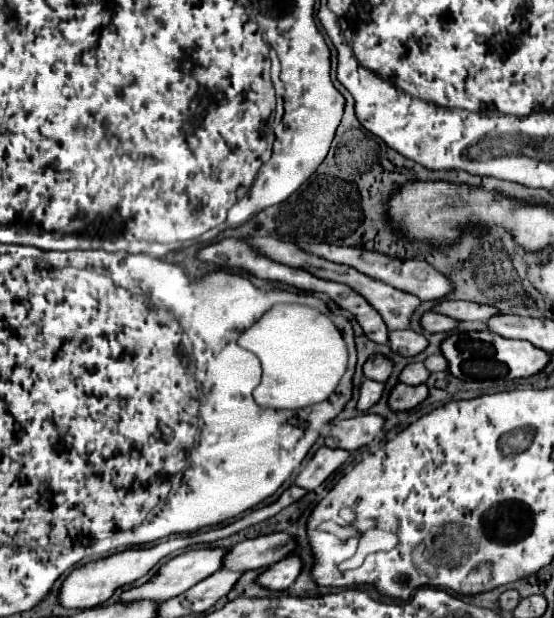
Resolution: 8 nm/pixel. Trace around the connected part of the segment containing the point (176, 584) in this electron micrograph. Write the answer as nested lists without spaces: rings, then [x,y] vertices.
[[[197,547],[197,549],[189,549],[177,557],[173,557],[169,563],[165,563],[157,575],[151,577],[149,583],[141,585],[141,587],[135,587],[131,591],[125,591],[121,595],[121,601],[137,601],[137,599],[155,599],[155,601],[167,601],[175,595],[181,595],[185,593],[187,589],[191,589],[193,585],[197,585],[201,579],[217,573],[221,569],[221,557],[229,553],[229,549],[223,549],[223,547]]]

